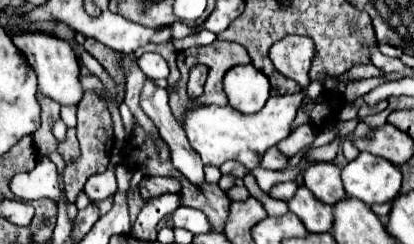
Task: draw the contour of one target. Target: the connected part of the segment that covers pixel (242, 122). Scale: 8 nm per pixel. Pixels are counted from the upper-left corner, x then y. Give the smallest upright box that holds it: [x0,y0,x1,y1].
[183,81,324,170]

